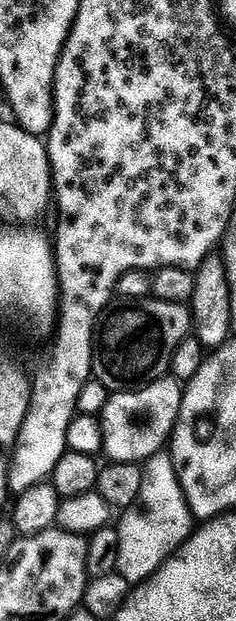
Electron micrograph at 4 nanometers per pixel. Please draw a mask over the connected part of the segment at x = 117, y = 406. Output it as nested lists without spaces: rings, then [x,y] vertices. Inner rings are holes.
[[[171,376],[160,378],[141,390],[112,394],[98,416],[104,437],[103,453],[108,454],[107,461],[143,464],[150,456],[161,453],[169,445],[183,399],[184,386]]]

